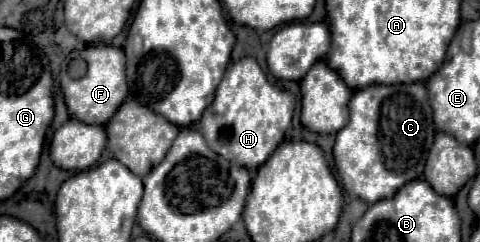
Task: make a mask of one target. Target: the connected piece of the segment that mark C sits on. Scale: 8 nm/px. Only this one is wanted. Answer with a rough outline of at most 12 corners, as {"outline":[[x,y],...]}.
{"outline":[[425,86],[353,94],[337,132],[343,188],[369,204],[423,174]]}

